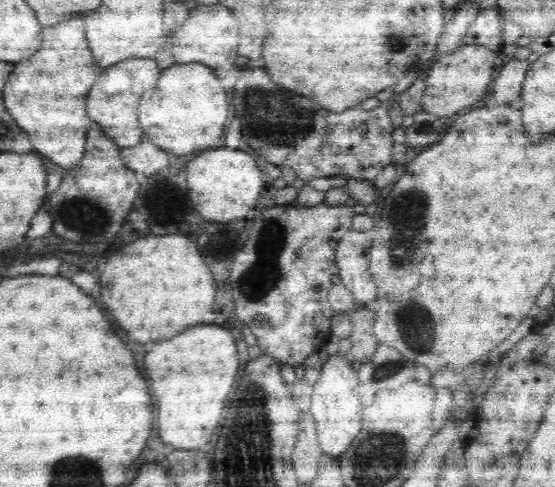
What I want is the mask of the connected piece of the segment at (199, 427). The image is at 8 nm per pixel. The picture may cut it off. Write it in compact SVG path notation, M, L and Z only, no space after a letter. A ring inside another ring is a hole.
M203 324L155 344L145 356L145 370L157 398L157 430L165 444L191 450L211 442L239 372L235 344L225 328Z

